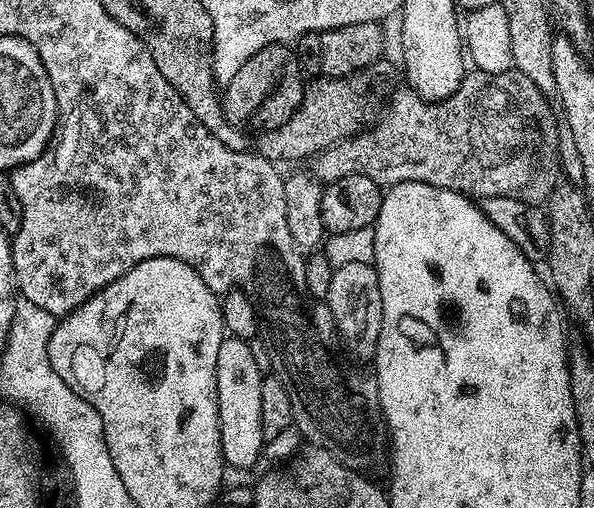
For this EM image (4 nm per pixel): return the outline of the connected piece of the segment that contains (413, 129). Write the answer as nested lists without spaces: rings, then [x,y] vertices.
[[[468,71],[461,86],[457,86],[455,93],[444,100],[422,100],[414,88],[402,87],[390,93],[391,116],[376,119],[369,130],[346,136],[314,157],[313,172],[320,181],[330,182],[349,174],[361,174],[365,178],[373,178],[373,182],[381,186],[405,181],[425,182],[429,186],[462,192],[472,198],[519,196],[550,170],[551,163],[556,163],[560,130],[560,125],[555,124],[556,109],[553,104],[551,109],[549,96],[523,73],[519,76],[499,74],[499,80],[487,80],[485,72]]]

